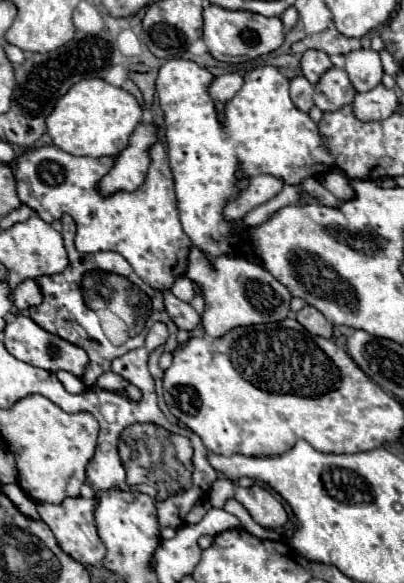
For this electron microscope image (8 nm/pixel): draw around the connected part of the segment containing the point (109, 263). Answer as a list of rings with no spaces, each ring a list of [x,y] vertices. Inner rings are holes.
[[[63,216],[61,218],[61,224],[63,224],[63,240],[65,240],[65,248],[67,248],[67,254],[69,254],[69,266],[67,270],[63,270],[61,274],[55,274],[55,276],[43,276],[43,278],[37,278],[41,290],[43,290],[43,302],[35,308],[29,310],[29,316],[41,326],[45,328],[47,332],[53,332],[57,336],[61,336],[63,340],[69,340],[77,346],[83,346],[85,352],[89,354],[89,362],[86,368],[86,372],[83,375],[82,381],[87,387],[96,385],[97,376],[100,376],[104,372],[111,370],[111,363],[114,358],[127,353],[129,350],[133,350],[142,347],[145,343],[145,338],[148,333],[149,326],[145,328],[137,336],[130,338],[122,346],[113,346],[107,336],[103,334],[103,328],[99,324],[99,318],[97,314],[85,304],[85,298],[83,298],[83,292],[81,292],[81,282],[83,282],[83,276],[91,270],[117,270],[119,274],[123,272],[125,278],[131,278],[131,282],[135,282],[135,278],[139,278],[133,268],[129,266],[129,262],[117,254],[117,252],[97,252],[97,254],[79,254],[73,246],[73,238],[75,238],[75,222],[71,216]]]

